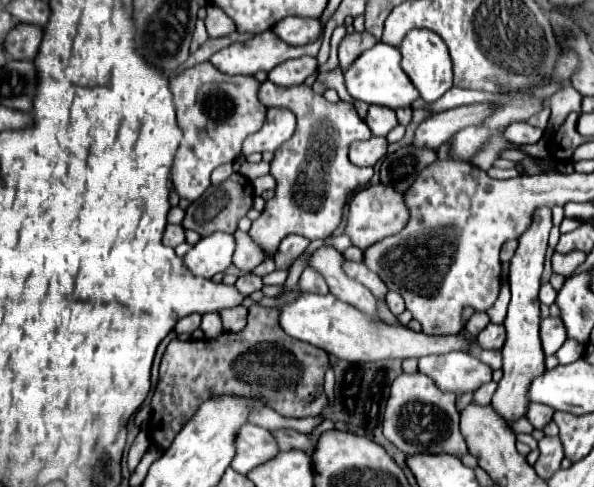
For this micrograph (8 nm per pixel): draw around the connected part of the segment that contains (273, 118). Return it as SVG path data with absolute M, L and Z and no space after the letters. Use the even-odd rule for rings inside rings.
M270 107L260 131L252 133L244 141L242 153L246 157L256 151L260 151L260 153L272 151L274 153L284 141L288 141L292 137L294 129L296 129L296 117L292 111L282 109L282 107Z

